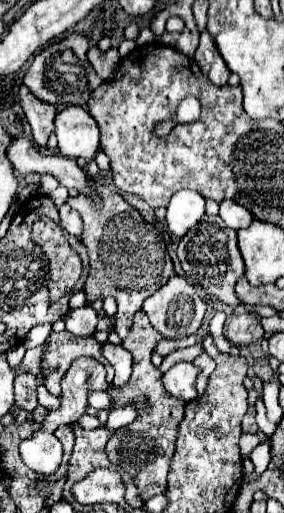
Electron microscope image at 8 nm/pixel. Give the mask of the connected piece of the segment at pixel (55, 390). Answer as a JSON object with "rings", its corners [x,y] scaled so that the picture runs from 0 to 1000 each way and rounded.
{"rings":[[[176,647],[162,659],[169,678],[155,682],[148,694],[148,733],[155,733],[155,752],[169,756],[176,768],[204,772],[211,768],[211,741],[246,717],[246,710],[282,698],[282,694],[317,694],[338,698],[345,706],[366,710],[377,725],[373,741],[384,749],[401,737],[401,719],[359,694],[356,676],[331,655],[261,655],[254,647]]]}

